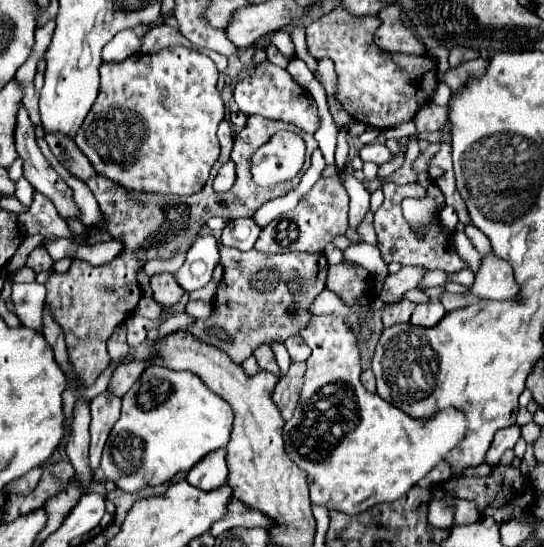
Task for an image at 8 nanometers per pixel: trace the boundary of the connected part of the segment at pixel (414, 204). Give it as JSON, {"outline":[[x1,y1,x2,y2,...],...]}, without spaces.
{"outline":[[431,184,427,188,425,198,405,198,403,200,403,214,411,222,415,232,423,234,425,224,429,224,431,218,435,214,439,214,443,202,445,202,445,198,443,198,441,190,435,184]]}

